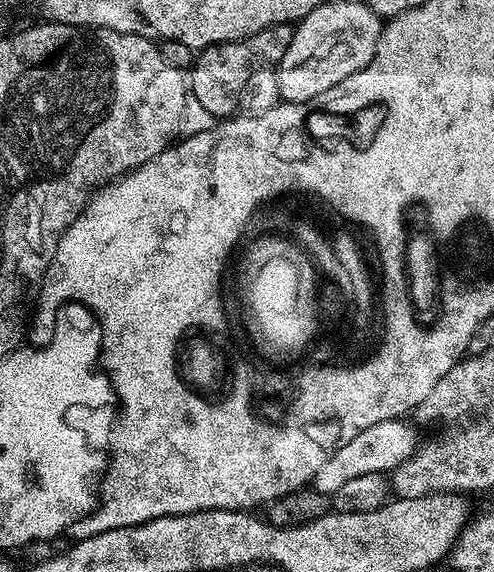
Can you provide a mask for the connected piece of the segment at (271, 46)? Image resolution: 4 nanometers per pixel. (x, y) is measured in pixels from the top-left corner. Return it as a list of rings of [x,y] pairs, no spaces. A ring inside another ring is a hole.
[[[294,24],[274,25],[273,27],[265,27],[265,31],[257,31],[257,35],[249,35],[240,41],[217,43],[198,50],[194,64],[189,69],[189,93],[197,98],[210,115],[218,119],[230,118],[239,109],[241,91],[245,91],[245,83],[249,83],[253,71],[278,66],[279,60],[285,55],[285,51],[289,51],[289,43],[293,43],[295,31],[296,26]]]

